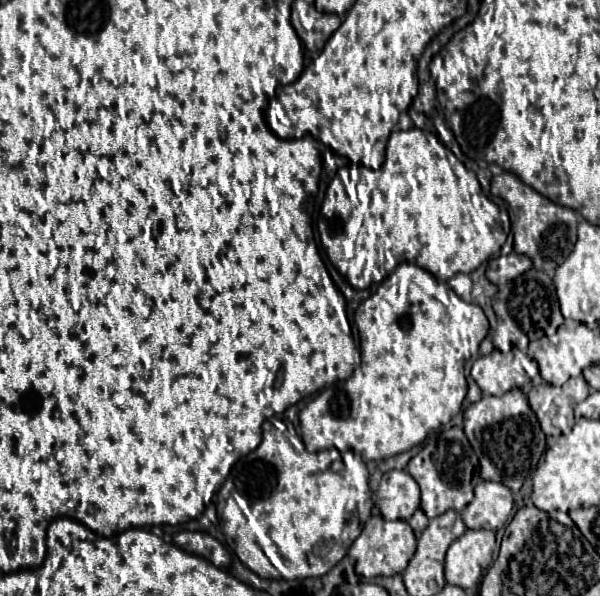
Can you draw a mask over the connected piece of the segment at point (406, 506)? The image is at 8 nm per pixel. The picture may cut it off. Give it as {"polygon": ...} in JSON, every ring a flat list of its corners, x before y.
{"polygon":[[390,470,382,476,376,506,386,520,410,520,420,507,420,489,406,470]]}

